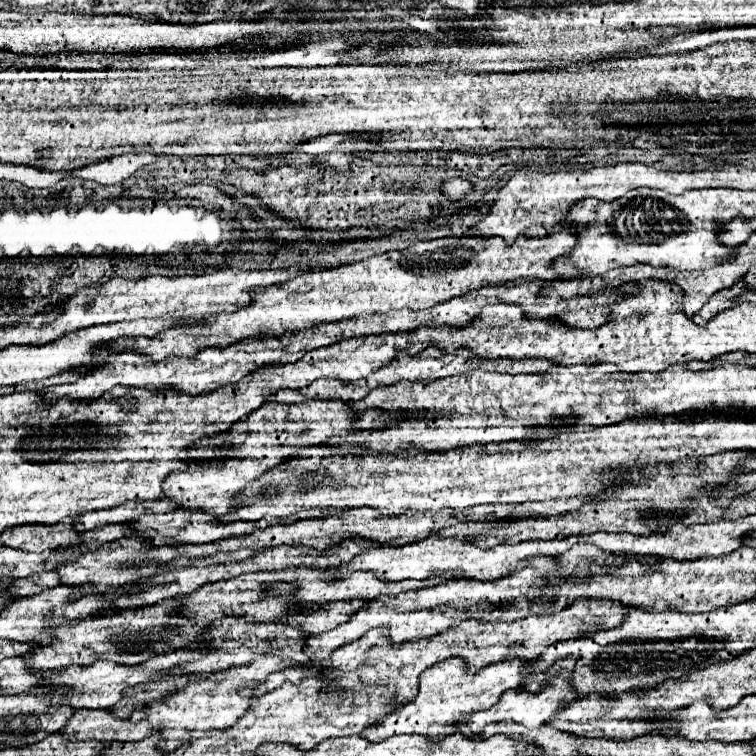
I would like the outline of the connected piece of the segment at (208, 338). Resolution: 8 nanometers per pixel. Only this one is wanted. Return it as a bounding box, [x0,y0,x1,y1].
[104,228,582,362]

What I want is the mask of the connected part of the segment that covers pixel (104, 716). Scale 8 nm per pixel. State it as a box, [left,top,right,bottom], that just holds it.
[60,710,154,742]

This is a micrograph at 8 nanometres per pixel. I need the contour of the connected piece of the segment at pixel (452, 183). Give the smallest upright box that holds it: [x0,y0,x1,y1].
[440,178,474,202]

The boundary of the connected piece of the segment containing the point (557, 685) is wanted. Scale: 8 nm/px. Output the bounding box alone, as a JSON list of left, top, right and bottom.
[468,658,578,734]

